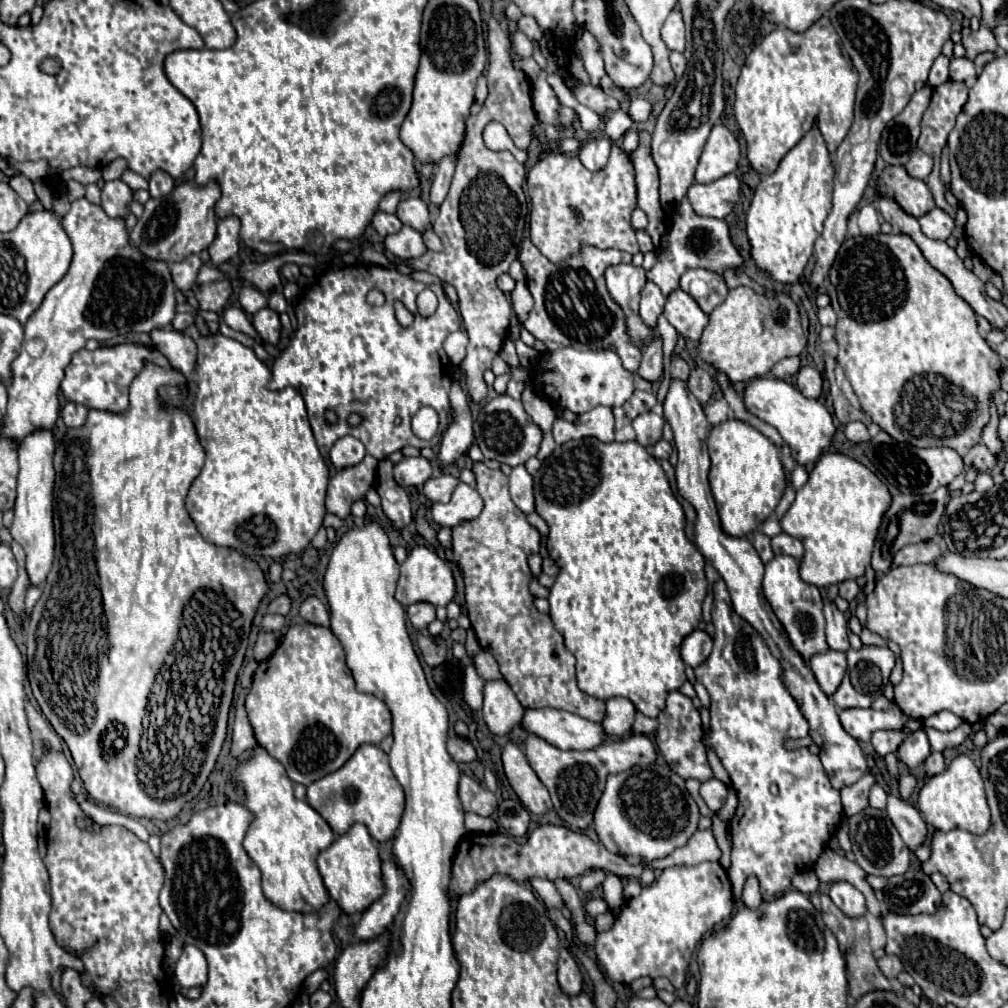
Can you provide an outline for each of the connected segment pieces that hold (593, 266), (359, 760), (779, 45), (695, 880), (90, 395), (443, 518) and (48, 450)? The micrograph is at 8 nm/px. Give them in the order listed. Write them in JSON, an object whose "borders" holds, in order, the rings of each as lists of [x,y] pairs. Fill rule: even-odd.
{"borders":[[[[526,239],[520,247],[518,259],[526,271],[528,291],[534,297],[534,309],[524,321],[524,327],[536,339],[544,341],[550,351],[570,345],[580,351],[610,349],[620,355],[622,365],[628,371],[634,373],[638,369],[642,349],[632,345],[624,325],[624,311],[612,301],[612,297],[608,297],[608,289],[604,283],[604,269],[616,263],[630,263],[630,253],[620,249],[598,249],[582,245],[578,255],[562,263],[552,263],[538,251],[538,247],[532,245],[530,239]]],[[[370,743],[360,745],[338,771],[308,785],[306,801],[328,821],[336,835],[352,823],[362,823],[376,841],[392,839],[404,813],[404,791],[388,765],[388,755]]],[[[828,17],[818,19],[804,33],[794,33],[786,27],[778,27],[772,33],[768,33],[764,41],[758,47],[754,47],[752,53],[746,57],[746,63],[736,83],[734,113],[740,131],[748,143],[750,165],[758,173],[774,173],[782,157],[810,131],[814,119],[820,121],[820,131],[828,143],[830,153],[834,153],[852,125],[856,85],[858,85],[858,73],[856,69],[852,69],[852,61],[848,53],[844,53],[844,47],[840,45],[840,39],[832,29]]],[[[716,861],[692,867],[666,867],[638,897],[626,901],[610,931],[596,935],[596,957],[602,971],[624,985],[640,977],[666,977],[676,989],[686,984],[686,973],[704,933],[732,915],[734,899],[726,869]]],[[[124,343],[114,347],[98,347],[96,351],[80,349],[78,353],[74,353],[70,365],[66,367],[60,389],[68,401],[76,401],[88,409],[120,413],[128,407],[128,387],[144,367],[144,361],[154,361],[162,367],[170,367],[168,359],[162,357],[154,347]]],[[[458,483],[450,503],[432,505],[432,519],[440,527],[454,527],[462,521],[476,519],[482,511],[482,497],[478,491],[466,483]]],[[[36,431],[28,435],[18,447],[18,497],[14,505],[14,523],[10,527],[12,537],[26,551],[26,573],[30,587],[42,587],[46,575],[52,569],[54,561],[54,527],[52,527],[52,453],[54,453],[54,435],[48,431]]]]}

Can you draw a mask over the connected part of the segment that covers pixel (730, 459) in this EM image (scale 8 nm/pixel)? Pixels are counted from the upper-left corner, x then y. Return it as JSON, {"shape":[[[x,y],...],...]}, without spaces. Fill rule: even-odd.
{"shape":[[[738,419],[714,425],[706,445],[712,459],[708,480],[724,531],[734,537],[746,537],[774,513],[786,489],[786,473],[780,463],[780,451],[768,437]]]}

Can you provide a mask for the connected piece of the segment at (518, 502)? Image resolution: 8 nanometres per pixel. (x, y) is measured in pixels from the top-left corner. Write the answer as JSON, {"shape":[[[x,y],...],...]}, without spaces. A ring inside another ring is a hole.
{"shape":[[[518,465],[510,473],[510,497],[514,505],[524,511],[532,513],[534,511],[534,489],[532,489],[532,475],[524,469],[524,465]]]}

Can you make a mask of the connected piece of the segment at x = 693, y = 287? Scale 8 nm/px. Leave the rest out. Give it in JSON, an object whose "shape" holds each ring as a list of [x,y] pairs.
{"shape":[[[690,269],[680,277],[680,289],[684,289],[700,309],[710,315],[728,295],[728,287],[722,275],[708,273],[708,269]]]}

